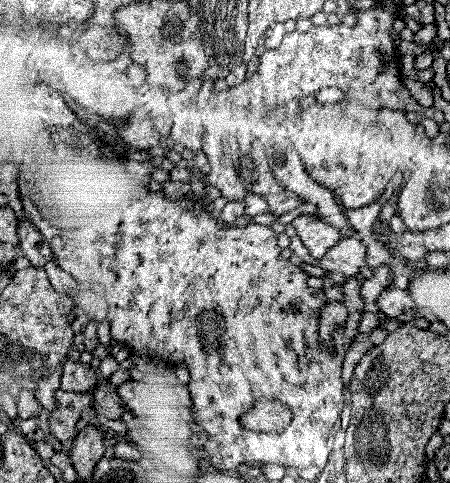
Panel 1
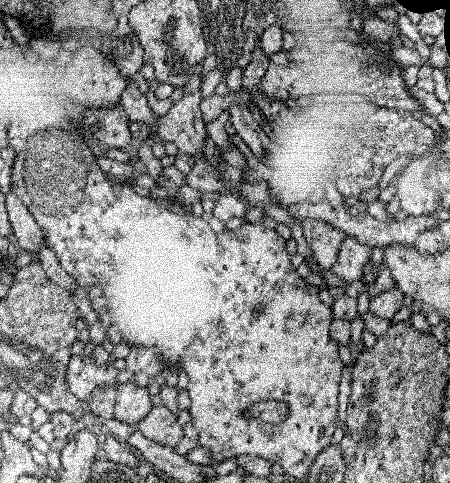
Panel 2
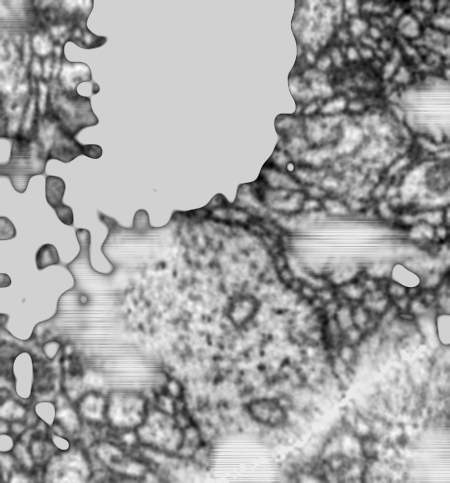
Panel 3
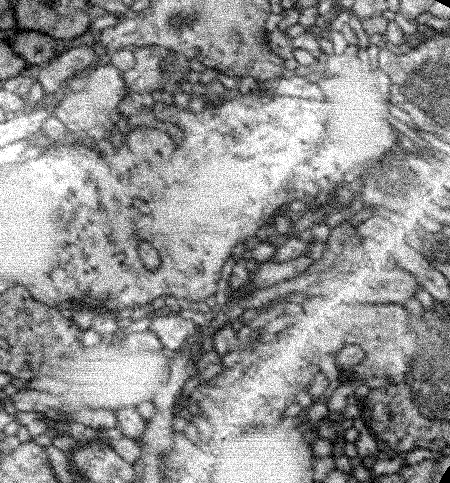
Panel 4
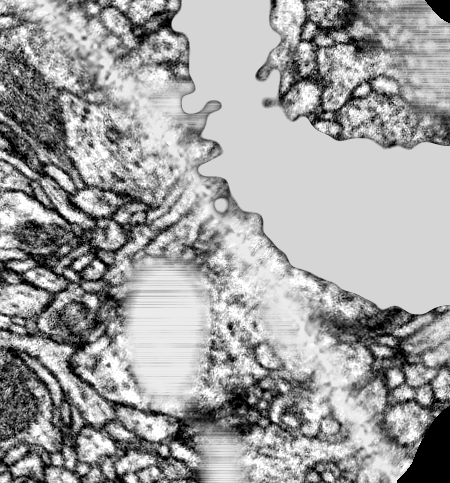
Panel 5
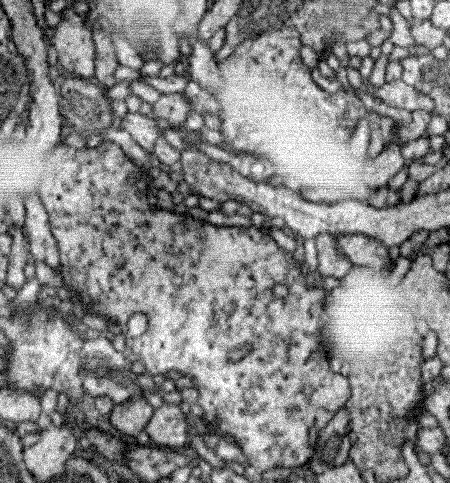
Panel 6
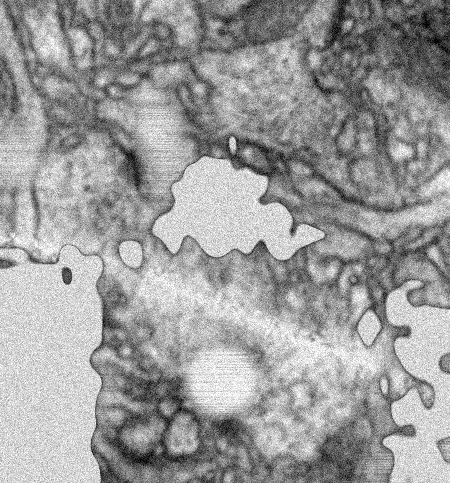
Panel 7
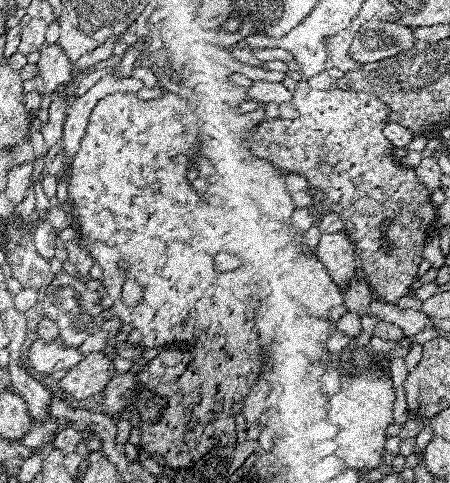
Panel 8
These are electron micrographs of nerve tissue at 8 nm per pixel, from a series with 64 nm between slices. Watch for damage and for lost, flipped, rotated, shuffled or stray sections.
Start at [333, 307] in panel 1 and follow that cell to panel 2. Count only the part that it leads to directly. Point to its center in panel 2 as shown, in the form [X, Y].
[339, 330]

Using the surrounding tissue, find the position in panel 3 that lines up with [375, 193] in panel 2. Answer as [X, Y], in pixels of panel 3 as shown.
[368, 200]

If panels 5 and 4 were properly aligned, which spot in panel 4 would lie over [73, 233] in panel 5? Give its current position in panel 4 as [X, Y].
[426, 248]

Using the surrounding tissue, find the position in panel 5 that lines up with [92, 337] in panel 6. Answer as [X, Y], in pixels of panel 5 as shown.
[268, 407]

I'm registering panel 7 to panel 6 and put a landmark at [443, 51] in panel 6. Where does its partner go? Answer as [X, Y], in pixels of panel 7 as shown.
[413, 30]

